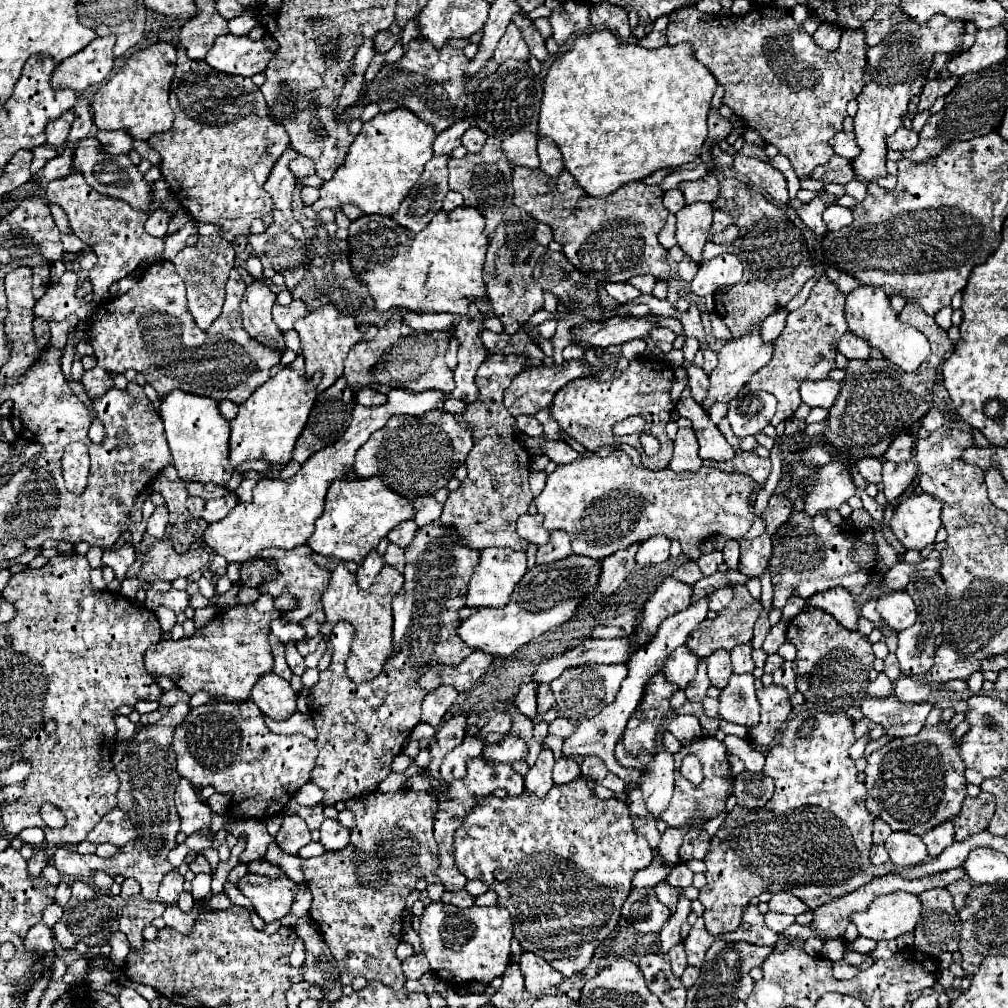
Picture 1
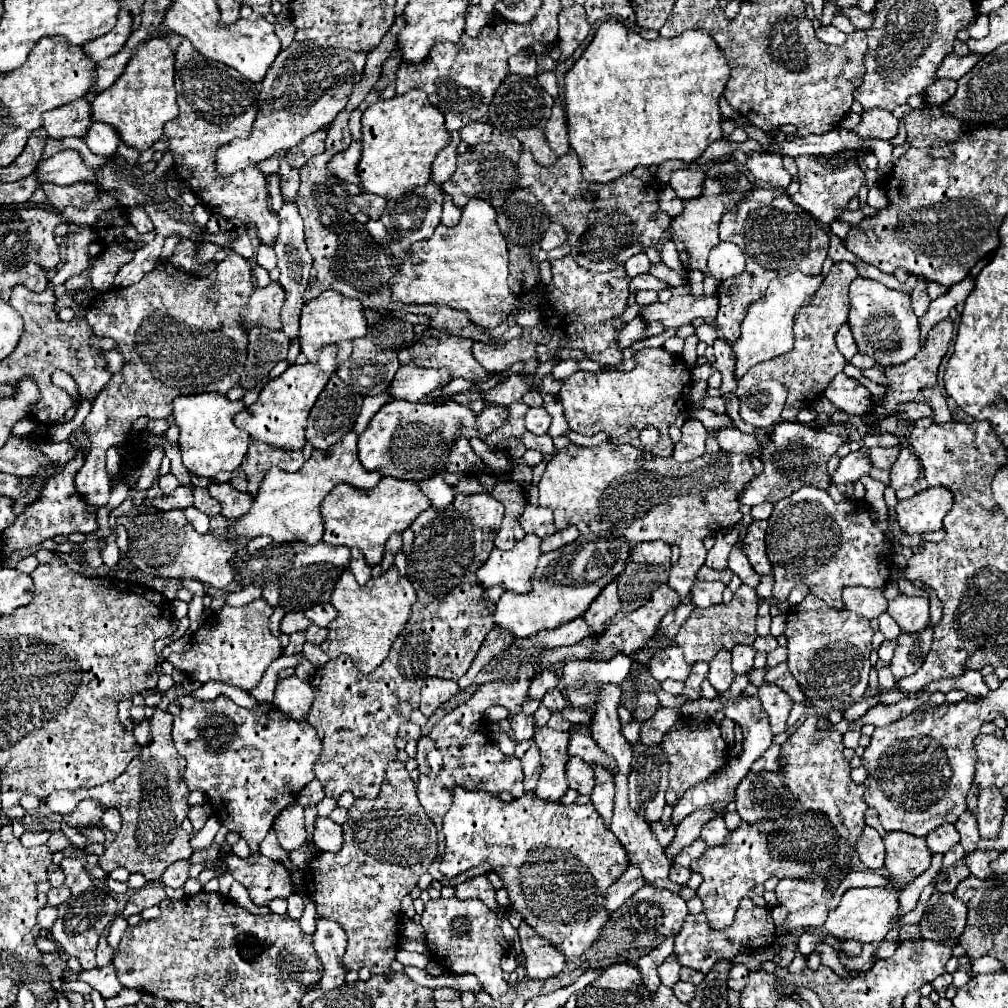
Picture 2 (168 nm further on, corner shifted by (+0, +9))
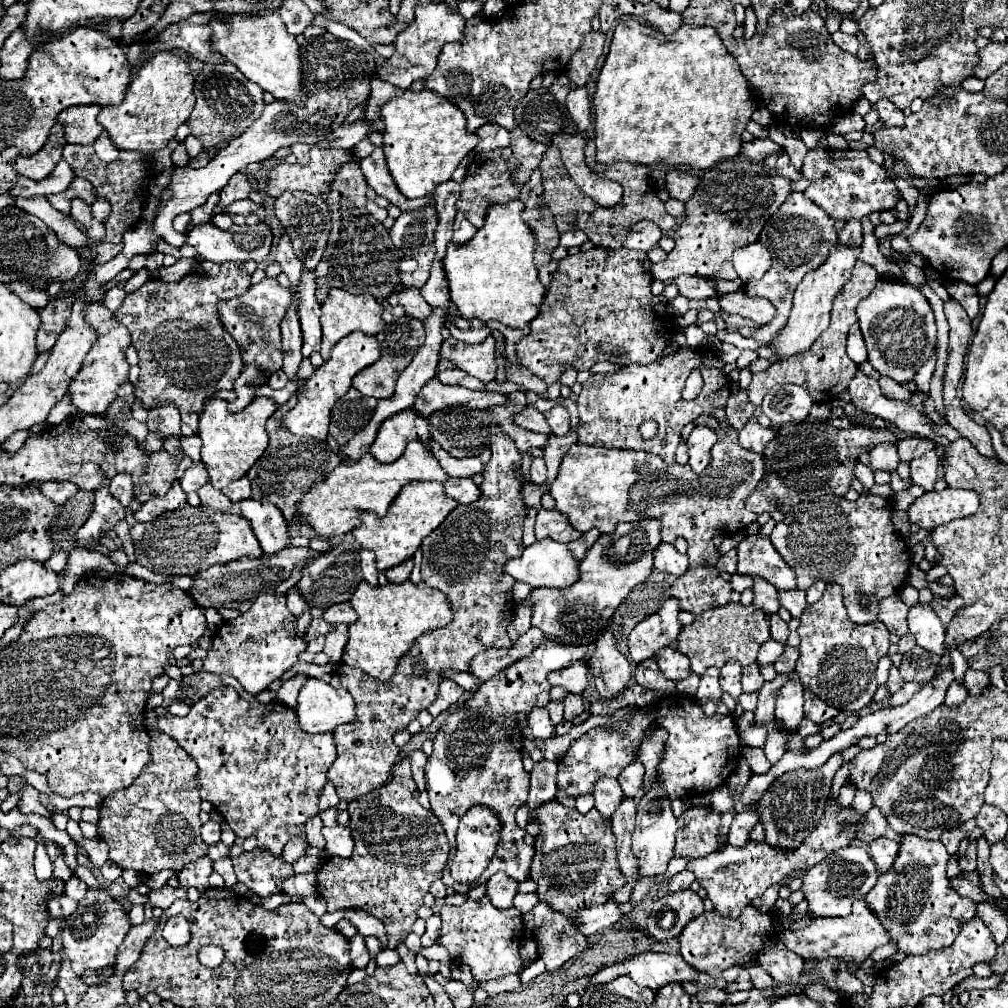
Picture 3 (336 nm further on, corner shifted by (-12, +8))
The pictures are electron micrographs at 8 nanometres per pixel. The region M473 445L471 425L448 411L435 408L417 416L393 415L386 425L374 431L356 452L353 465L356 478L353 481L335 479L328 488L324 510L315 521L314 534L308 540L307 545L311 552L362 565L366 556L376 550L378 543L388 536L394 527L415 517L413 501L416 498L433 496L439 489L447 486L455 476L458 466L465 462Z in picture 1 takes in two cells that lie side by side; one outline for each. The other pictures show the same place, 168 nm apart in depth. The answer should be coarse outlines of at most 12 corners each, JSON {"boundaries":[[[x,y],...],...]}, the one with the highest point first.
{"boundaries":[[[435,408],[393,415],[353,473],[413,502],[446,487],[471,425]],[[335,479],[307,545],[359,566],[413,502]]]}

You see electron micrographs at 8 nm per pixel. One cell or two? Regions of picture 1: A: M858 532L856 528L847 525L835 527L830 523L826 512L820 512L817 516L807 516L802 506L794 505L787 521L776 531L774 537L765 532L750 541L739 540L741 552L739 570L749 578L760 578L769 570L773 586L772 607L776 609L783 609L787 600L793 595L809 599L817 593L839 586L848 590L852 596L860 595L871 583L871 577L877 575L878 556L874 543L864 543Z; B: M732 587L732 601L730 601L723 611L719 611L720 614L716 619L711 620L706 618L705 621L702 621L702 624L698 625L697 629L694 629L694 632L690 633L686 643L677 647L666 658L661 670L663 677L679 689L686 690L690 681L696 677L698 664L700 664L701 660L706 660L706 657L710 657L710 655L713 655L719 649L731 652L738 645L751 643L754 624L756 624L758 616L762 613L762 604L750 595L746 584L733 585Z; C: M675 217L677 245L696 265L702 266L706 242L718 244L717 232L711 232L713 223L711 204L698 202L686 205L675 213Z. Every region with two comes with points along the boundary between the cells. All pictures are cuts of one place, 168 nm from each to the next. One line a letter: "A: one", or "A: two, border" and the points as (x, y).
A: two, border (774, 537), (767, 561), (768, 569)
B: two, border (685, 643), (690, 651), (700, 660)
C: one

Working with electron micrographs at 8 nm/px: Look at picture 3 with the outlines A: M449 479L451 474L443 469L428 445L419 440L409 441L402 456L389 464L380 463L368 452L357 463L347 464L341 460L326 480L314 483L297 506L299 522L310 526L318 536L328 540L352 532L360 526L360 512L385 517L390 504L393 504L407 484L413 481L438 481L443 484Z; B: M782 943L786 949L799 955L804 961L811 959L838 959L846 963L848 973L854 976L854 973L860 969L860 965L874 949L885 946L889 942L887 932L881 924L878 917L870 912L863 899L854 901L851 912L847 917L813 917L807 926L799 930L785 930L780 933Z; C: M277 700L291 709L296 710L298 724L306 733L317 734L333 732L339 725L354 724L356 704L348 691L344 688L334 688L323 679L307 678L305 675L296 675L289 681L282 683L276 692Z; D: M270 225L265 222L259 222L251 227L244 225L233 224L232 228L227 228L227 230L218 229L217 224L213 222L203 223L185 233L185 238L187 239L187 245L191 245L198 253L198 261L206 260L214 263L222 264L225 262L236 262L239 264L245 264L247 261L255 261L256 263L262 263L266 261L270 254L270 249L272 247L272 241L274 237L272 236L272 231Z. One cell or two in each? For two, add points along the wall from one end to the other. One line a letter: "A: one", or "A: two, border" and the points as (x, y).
A: one
B: one
C: two, border (307, 678), (296, 698), (295, 708)
D: one

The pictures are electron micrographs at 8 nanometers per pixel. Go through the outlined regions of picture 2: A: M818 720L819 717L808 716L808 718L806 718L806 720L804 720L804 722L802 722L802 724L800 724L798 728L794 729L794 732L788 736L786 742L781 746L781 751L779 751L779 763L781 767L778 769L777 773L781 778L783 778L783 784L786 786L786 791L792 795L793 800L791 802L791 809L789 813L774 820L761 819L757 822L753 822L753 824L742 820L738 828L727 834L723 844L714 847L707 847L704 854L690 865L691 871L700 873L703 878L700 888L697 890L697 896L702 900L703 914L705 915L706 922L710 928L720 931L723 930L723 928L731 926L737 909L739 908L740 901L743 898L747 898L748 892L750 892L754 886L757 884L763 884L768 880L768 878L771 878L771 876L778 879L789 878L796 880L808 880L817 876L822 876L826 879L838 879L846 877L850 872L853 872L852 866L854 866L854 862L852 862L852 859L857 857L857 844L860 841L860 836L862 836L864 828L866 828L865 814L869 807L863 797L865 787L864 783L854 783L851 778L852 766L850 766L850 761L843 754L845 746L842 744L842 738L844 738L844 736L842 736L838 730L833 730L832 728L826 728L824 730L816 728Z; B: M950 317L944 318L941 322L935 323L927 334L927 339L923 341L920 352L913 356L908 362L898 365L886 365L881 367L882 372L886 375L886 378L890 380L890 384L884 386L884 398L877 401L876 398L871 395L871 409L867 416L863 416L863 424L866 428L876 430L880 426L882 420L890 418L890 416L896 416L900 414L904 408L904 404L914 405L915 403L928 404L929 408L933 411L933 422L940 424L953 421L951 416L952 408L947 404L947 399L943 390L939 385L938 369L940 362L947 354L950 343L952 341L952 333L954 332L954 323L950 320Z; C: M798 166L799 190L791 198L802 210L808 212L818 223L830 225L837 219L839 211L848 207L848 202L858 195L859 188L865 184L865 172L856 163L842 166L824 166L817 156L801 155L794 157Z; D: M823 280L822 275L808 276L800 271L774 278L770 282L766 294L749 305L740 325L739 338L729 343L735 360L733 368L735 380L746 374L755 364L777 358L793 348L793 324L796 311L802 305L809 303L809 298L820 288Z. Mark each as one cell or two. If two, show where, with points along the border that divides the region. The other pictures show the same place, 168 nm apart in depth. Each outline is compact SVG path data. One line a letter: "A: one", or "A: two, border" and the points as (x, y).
A: one
B: one
C: one
D: one

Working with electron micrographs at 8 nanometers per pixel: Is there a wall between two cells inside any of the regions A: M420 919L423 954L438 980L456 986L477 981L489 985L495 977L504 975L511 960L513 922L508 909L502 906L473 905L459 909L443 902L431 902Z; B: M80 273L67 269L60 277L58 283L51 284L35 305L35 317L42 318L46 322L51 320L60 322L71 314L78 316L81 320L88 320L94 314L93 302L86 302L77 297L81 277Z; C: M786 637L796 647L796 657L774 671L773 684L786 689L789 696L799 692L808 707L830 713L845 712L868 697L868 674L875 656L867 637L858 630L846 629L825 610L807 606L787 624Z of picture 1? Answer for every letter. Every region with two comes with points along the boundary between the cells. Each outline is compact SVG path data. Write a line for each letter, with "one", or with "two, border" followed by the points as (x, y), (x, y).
A: one
B: one
C: two, border (795, 660), (796, 674), (794, 680), (797, 691)

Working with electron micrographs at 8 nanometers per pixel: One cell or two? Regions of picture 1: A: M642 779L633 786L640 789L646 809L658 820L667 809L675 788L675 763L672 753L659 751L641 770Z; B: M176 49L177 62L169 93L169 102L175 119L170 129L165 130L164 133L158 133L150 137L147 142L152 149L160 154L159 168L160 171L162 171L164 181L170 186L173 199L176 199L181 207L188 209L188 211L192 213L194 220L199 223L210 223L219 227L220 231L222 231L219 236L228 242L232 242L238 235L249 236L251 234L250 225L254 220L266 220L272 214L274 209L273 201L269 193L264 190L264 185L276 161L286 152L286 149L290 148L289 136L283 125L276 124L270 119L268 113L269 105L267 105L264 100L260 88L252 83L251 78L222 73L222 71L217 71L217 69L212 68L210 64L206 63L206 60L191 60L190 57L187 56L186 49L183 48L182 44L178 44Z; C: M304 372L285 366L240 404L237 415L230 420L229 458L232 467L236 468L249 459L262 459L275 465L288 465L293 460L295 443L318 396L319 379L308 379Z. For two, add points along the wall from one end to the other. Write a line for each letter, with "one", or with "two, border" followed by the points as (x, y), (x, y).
A: one
B: one
C: one

